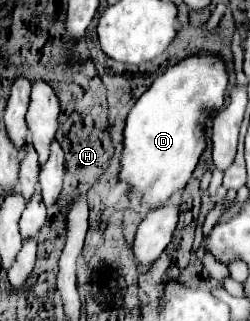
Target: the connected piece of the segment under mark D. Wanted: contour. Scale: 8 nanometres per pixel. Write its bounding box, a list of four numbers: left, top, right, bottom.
[119,51,227,207]

